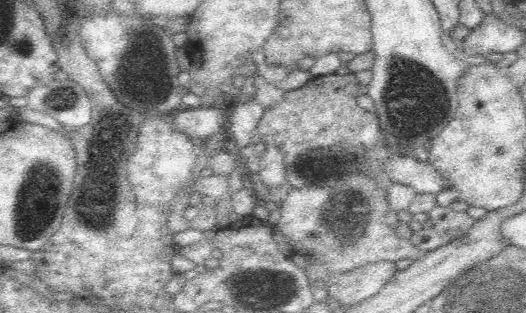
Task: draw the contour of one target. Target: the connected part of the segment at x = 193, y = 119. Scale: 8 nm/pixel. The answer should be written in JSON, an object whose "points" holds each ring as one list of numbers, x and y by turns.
{"points":[[199,105,196,109,186,109,173,116,174,124,176,124,174,128,178,128,195,142,202,141,220,130,220,127,228,120,229,113,230,111,226,113,224,106,202,107]]}

